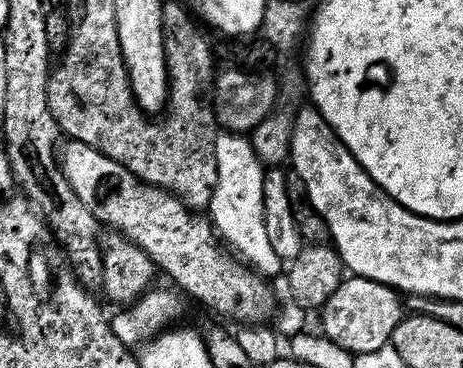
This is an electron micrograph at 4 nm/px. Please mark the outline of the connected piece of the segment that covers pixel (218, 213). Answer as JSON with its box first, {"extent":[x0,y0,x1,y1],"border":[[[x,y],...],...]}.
{"extent":[206,133,282,277],"border":[[[226,133],[217,138],[216,164],[218,165],[218,181],[212,194],[212,201],[208,204],[206,211],[217,236],[257,275],[269,277],[268,275],[278,274],[282,260],[277,253],[274,253],[273,246],[266,237],[263,209],[265,168],[254,153],[251,138],[240,133]]]}

